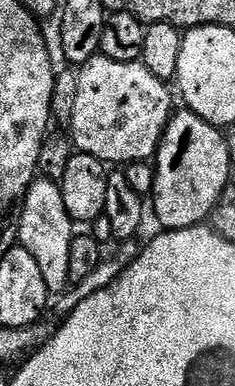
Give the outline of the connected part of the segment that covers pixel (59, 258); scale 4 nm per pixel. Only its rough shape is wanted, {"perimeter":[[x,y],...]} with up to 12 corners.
{"perimeter":[[33,181],[18,214],[18,242],[46,288],[70,286],[74,223],[59,185]]}

